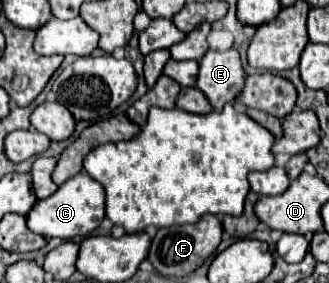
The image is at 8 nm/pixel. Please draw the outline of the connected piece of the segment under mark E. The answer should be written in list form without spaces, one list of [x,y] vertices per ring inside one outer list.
[[[232,47],[228,51],[206,51],[200,59],[200,73],[196,85],[208,97],[210,105],[220,111],[228,101],[234,101],[244,87],[244,69],[240,53]]]

